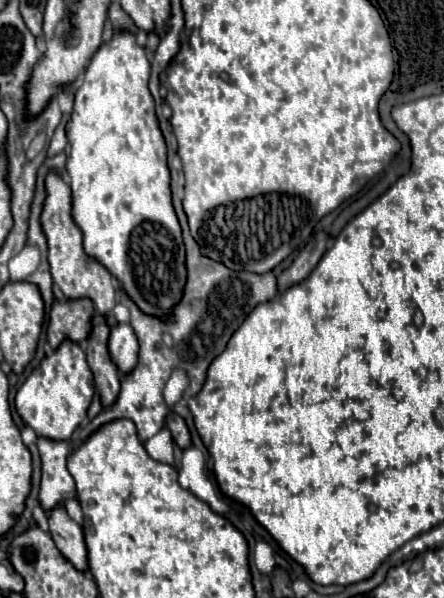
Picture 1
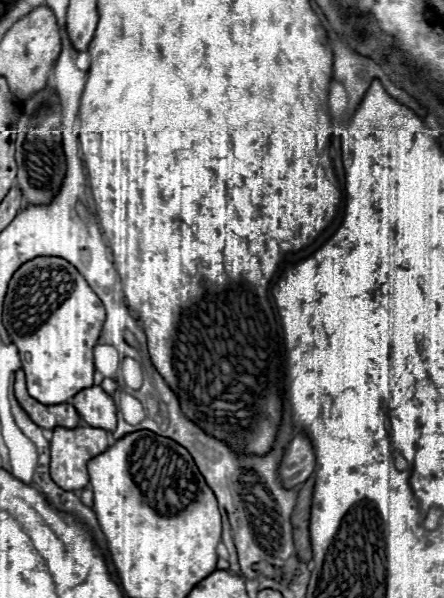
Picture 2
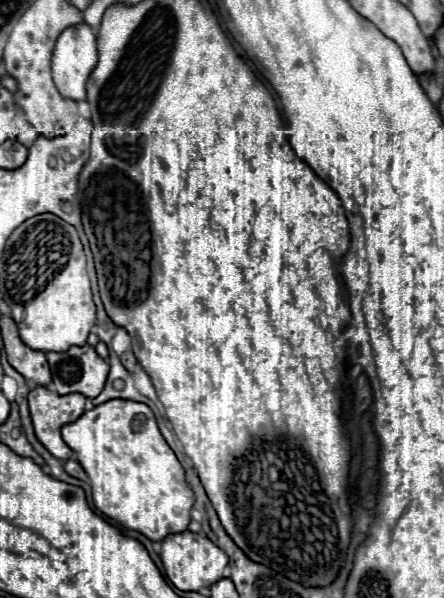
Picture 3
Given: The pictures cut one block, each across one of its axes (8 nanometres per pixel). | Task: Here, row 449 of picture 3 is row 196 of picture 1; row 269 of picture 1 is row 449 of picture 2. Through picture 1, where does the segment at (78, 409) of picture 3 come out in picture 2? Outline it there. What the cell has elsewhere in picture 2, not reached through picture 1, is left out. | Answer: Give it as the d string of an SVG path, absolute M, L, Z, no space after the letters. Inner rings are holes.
M82 426L82 428L54 428L50 440L50 476L64 490L82 490L88 484L86 462L108 448L106 430Z

